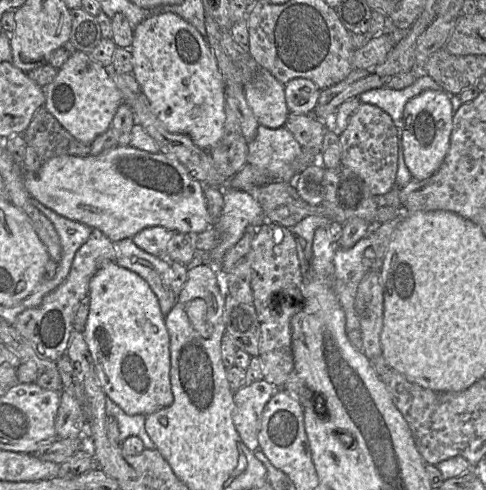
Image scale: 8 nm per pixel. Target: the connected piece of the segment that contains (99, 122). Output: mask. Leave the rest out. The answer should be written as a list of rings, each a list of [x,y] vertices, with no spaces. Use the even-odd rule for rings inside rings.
[[[79,50],[58,69],[55,79],[42,88],[46,110],[77,140],[90,145],[97,136],[111,128],[118,107],[125,101],[107,67]]]

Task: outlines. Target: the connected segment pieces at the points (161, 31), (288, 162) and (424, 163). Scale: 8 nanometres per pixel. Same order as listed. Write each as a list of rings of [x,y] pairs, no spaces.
[[[166,12],[139,23],[133,30],[130,48],[132,73],[148,98],[153,113],[170,132],[185,134],[199,148],[211,150],[223,136],[226,99],[223,77],[206,37],[177,14]]]
[[[259,125],[255,139],[248,143],[247,163],[269,171],[278,182],[293,182],[293,161],[301,145],[286,128]]]
[[[426,90],[410,99],[403,115],[403,150],[405,164],[413,179],[433,175],[443,163],[450,146],[453,127],[451,95],[444,90]]]

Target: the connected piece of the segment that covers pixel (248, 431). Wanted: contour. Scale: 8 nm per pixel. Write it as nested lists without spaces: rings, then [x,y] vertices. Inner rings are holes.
[[[263,379],[251,384],[246,384],[246,386],[234,394],[234,426],[243,443],[251,452],[254,452],[257,448],[259,448],[258,432],[260,429],[262,414],[266,404],[277,389],[281,388],[276,388]]]

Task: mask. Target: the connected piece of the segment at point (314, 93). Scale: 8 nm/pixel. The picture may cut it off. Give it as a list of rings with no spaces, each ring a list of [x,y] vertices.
[[[296,78],[285,85],[285,99],[292,114],[311,114],[318,102],[321,90],[311,80]]]

